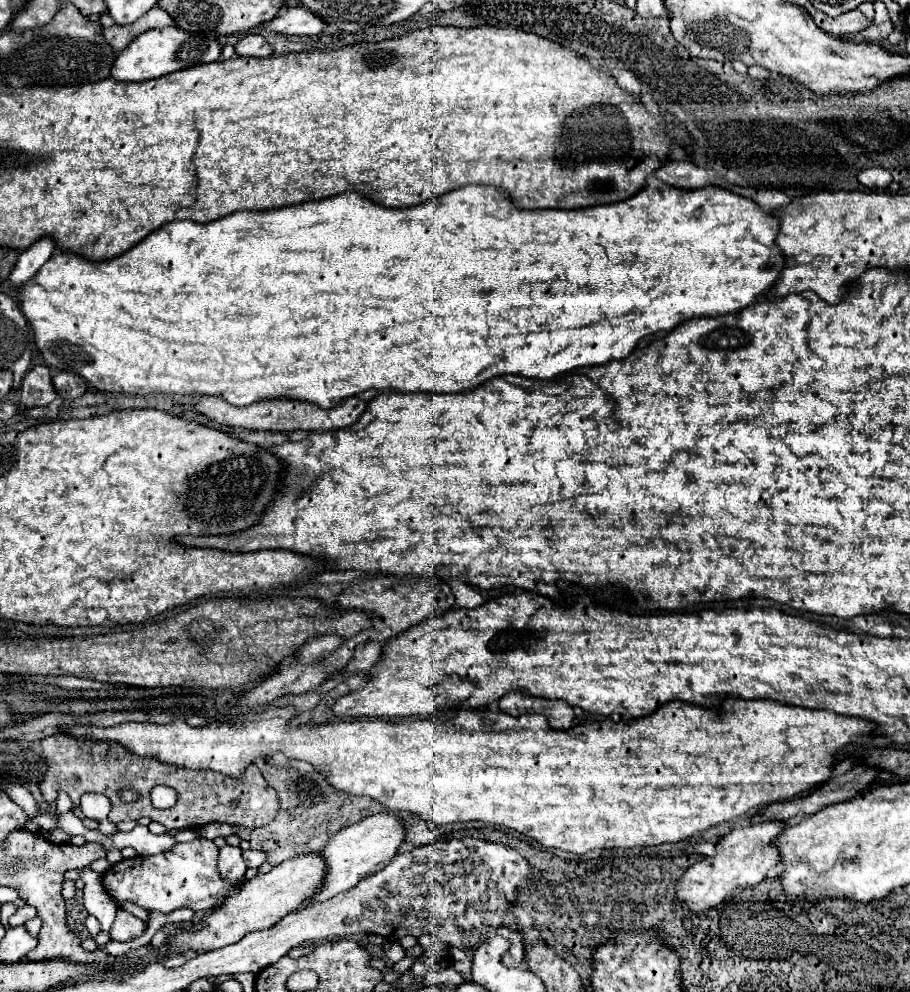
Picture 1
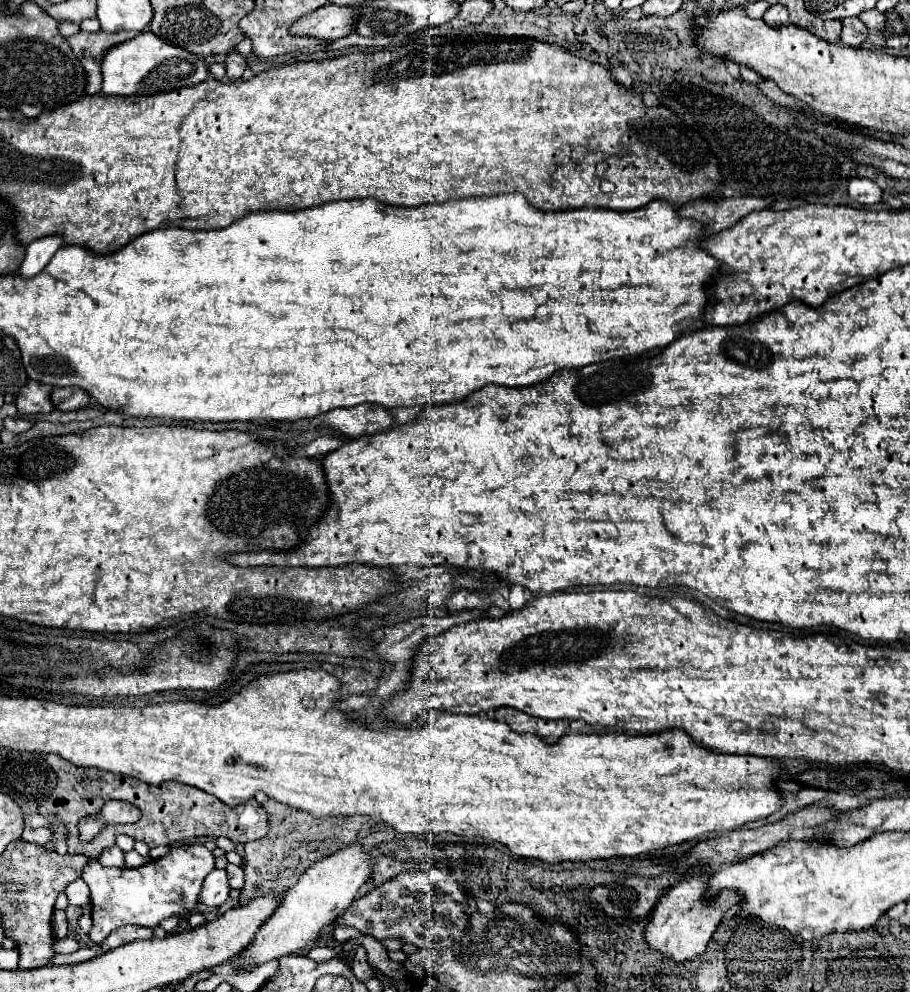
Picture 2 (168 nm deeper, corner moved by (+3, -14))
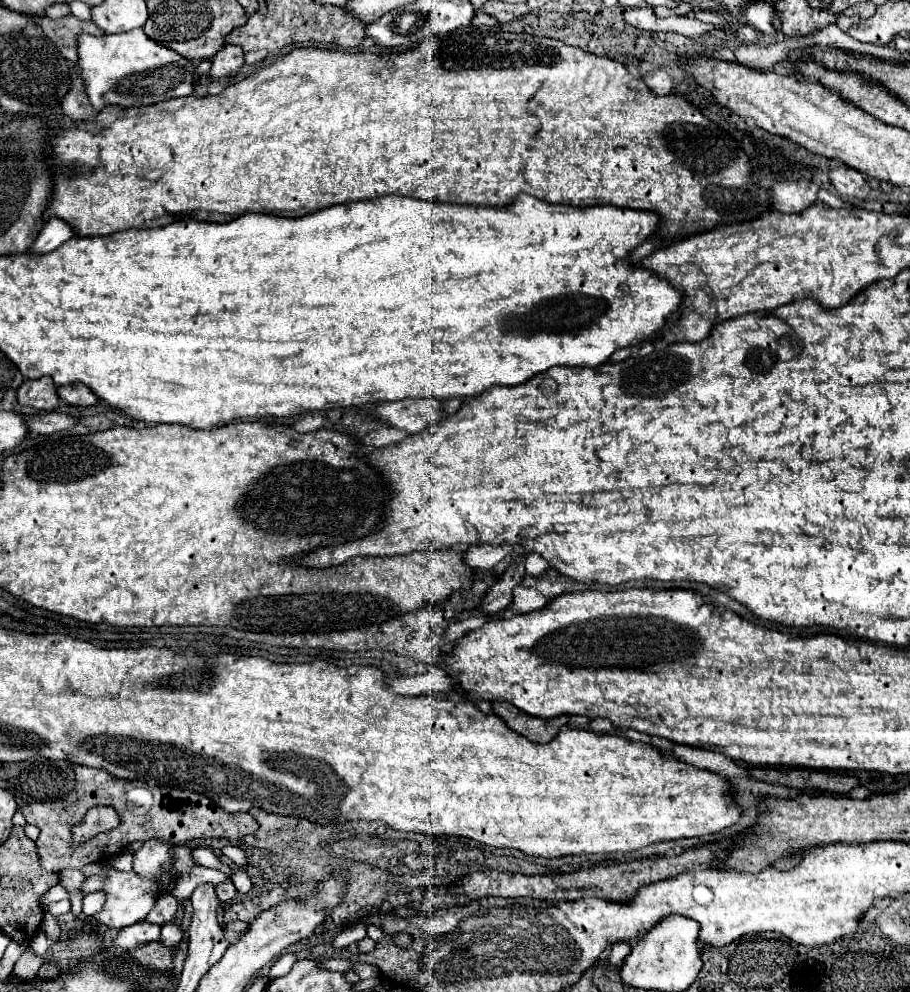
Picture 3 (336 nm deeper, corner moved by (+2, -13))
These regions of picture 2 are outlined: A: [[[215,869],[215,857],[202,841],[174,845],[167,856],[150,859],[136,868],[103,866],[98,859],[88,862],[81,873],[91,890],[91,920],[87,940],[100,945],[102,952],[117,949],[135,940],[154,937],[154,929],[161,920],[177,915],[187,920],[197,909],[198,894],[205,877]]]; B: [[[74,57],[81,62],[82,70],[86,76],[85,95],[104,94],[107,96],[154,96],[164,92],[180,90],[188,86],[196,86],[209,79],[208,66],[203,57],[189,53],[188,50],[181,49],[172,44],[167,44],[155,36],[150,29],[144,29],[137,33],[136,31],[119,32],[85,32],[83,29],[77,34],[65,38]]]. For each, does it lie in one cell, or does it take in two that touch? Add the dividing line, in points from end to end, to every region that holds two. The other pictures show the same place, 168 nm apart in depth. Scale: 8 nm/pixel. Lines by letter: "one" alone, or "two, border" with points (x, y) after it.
A: two, border (153, 929), (145, 925), (122, 925), (114, 929), (99, 944)
B: two, border (137, 35), (117, 42), (102, 54), (100, 60), (100, 92)

